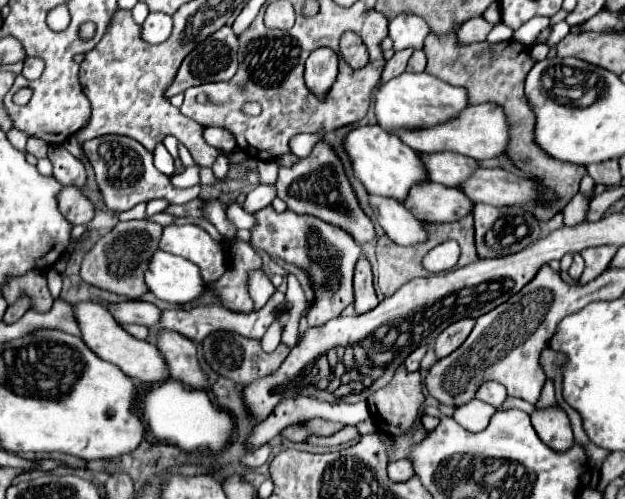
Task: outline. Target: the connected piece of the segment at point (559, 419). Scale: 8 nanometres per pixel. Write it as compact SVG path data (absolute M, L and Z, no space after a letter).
M560 406L536 410L532 414L532 426L534 426L538 438L542 438L542 442L556 452L558 450L566 452L574 444L570 420Z

